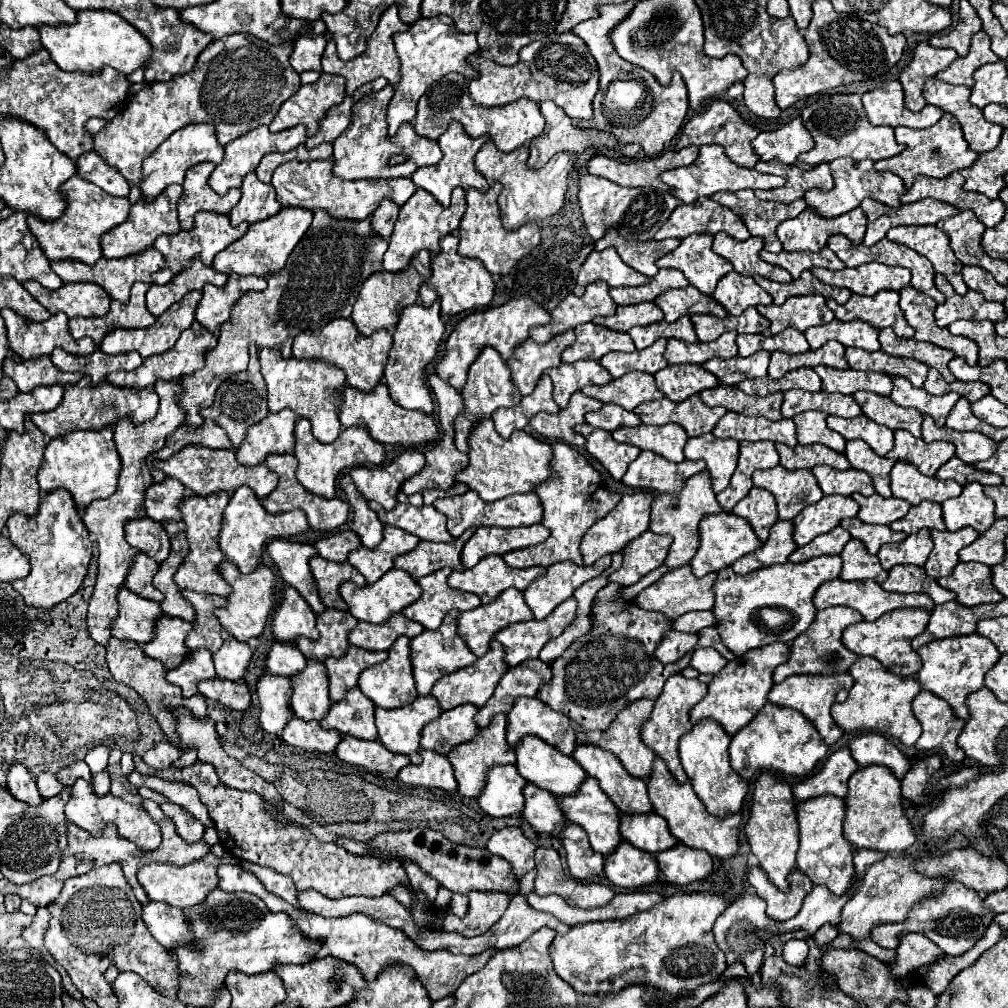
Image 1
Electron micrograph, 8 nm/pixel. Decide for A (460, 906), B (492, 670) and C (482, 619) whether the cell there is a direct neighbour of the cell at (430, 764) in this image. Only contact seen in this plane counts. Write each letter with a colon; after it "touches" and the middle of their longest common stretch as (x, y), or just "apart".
A: apart
B: apart
C: apart

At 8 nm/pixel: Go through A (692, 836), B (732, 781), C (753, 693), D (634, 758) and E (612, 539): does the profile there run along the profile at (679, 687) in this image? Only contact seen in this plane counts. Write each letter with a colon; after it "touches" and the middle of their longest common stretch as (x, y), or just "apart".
A: touches (670, 771)
B: touches (679, 755)
C: touches (694, 705)
D: touches (641, 732)
E: apart

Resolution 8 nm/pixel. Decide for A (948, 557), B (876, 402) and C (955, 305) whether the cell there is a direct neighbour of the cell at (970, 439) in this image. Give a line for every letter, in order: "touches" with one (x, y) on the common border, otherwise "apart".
A: apart
B: touches (920, 426)
C: apart

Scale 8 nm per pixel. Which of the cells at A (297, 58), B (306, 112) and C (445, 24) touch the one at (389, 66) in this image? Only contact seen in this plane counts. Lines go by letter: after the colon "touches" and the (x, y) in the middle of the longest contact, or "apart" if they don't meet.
A: touches (322, 55)
B: touches (338, 75)
C: touches (396, 52)

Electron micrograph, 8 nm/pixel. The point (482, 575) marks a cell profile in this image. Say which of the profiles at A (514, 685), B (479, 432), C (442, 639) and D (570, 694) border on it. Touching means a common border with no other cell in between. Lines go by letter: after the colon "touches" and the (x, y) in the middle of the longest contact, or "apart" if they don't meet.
A: apart
B: apart
C: apart
D: apart

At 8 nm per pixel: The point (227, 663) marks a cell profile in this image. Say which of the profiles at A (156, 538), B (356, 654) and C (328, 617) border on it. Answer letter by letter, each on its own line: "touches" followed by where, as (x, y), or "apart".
A: apart
B: apart
C: apart

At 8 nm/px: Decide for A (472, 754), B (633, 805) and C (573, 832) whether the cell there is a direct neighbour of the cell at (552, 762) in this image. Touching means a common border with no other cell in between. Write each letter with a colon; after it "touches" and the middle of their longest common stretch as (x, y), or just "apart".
A: touches (516, 756)
B: touches (580, 764)
C: apart

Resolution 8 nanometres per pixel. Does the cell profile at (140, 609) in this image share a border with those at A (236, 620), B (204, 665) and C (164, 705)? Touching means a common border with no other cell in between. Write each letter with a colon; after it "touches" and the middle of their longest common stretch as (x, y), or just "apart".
A: apart
B: apart
C: touches (127, 639)

